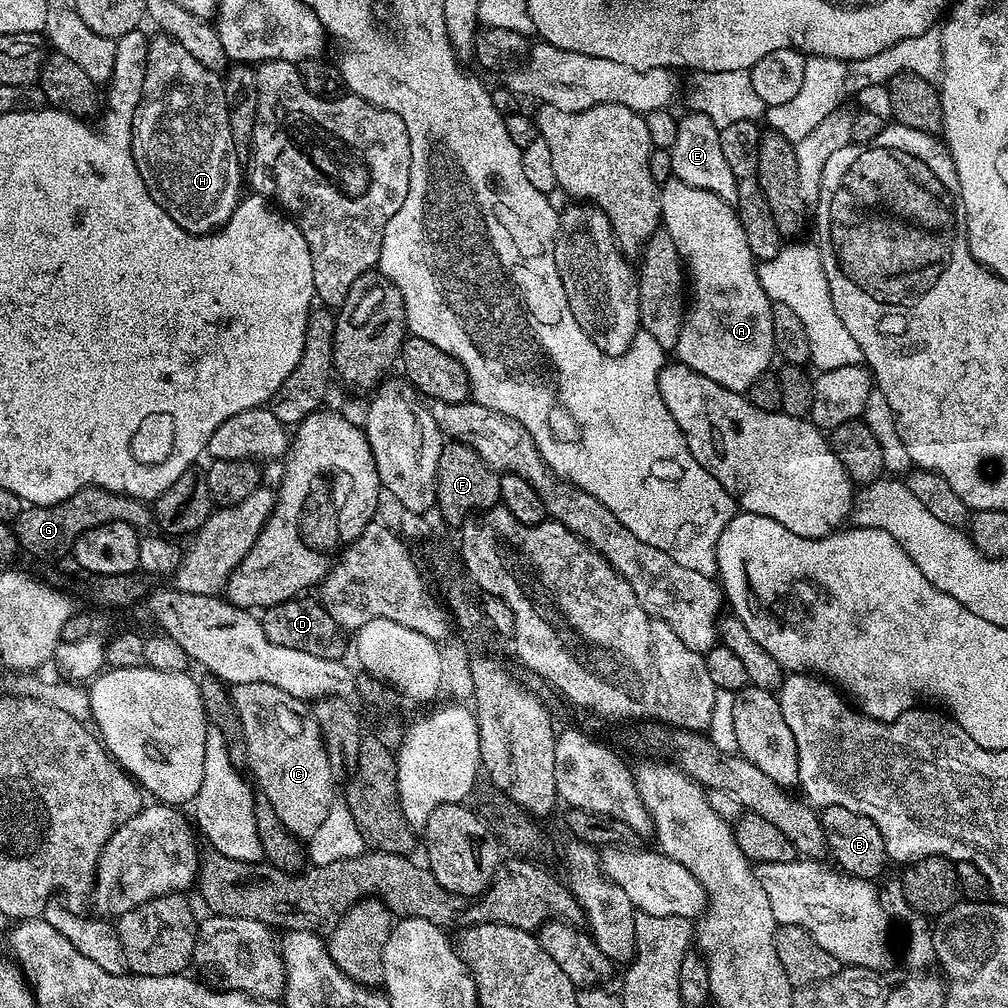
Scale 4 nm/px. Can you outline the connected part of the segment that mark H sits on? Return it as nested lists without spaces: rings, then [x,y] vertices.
[[[163,34],[153,35],[148,42],[146,78],[142,82],[142,98],[134,110],[132,123],[132,153],[138,174],[142,182],[146,182],[154,202],[158,202],[158,206],[162,206],[162,210],[166,210],[166,214],[190,234],[205,236],[207,232],[221,228],[241,203],[242,162],[230,130],[221,73],[202,66],[198,58]]]

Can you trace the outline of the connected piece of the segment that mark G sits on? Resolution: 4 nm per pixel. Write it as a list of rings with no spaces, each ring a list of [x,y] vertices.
[[[83,488],[57,504],[25,507],[23,514],[16,520],[14,531],[23,551],[25,548],[30,555],[40,560],[60,560],[71,553],[74,542],[78,542],[78,534],[86,534],[86,530],[94,530],[94,526],[102,526],[106,522],[126,522],[137,530],[144,530],[153,520],[153,509],[143,500],[119,496],[105,488]]]

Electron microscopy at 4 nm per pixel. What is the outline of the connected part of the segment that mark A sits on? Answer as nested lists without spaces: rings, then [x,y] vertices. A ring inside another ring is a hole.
[[[673,178],[667,180],[660,190],[660,219],[663,231],[668,233],[678,250],[690,285],[690,299],[686,304],[682,334],[678,334],[674,349],[675,359],[690,366],[690,370],[698,370],[698,374],[706,374],[710,382],[726,386],[726,390],[747,393],[748,387],[771,369],[768,367],[774,361],[776,347],[773,303],[768,299],[766,290],[762,290],[762,282],[758,282],[758,262],[750,254],[746,230],[742,230],[736,209],[716,194],[710,194],[710,190],[698,190],[698,186],[688,186],[686,182]]]

